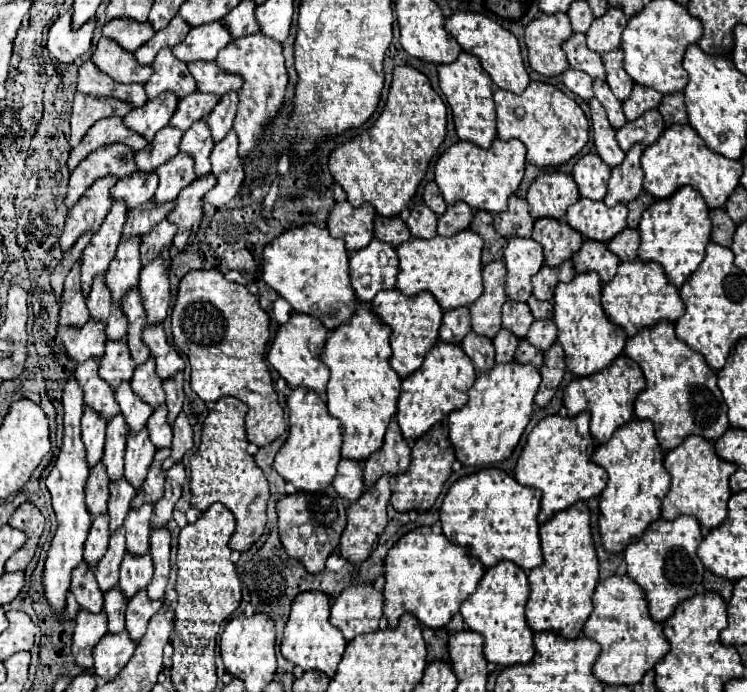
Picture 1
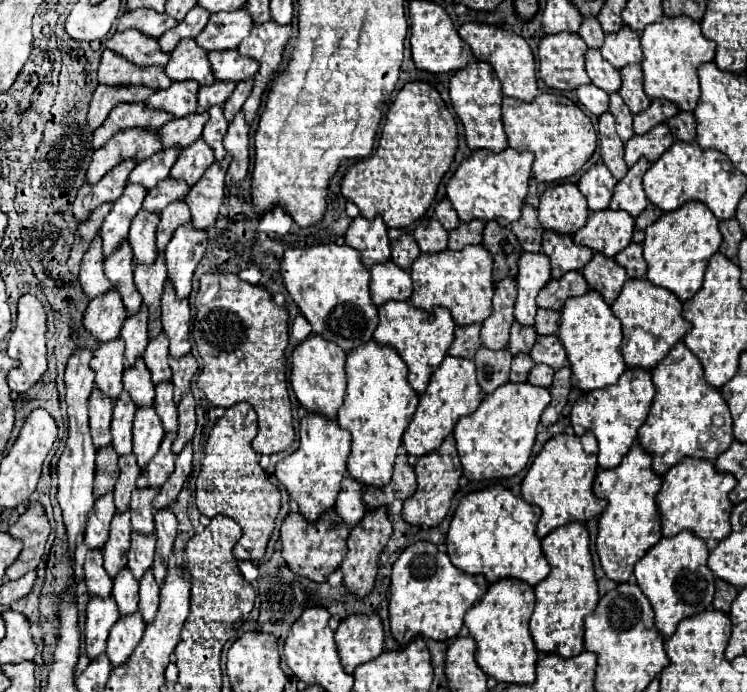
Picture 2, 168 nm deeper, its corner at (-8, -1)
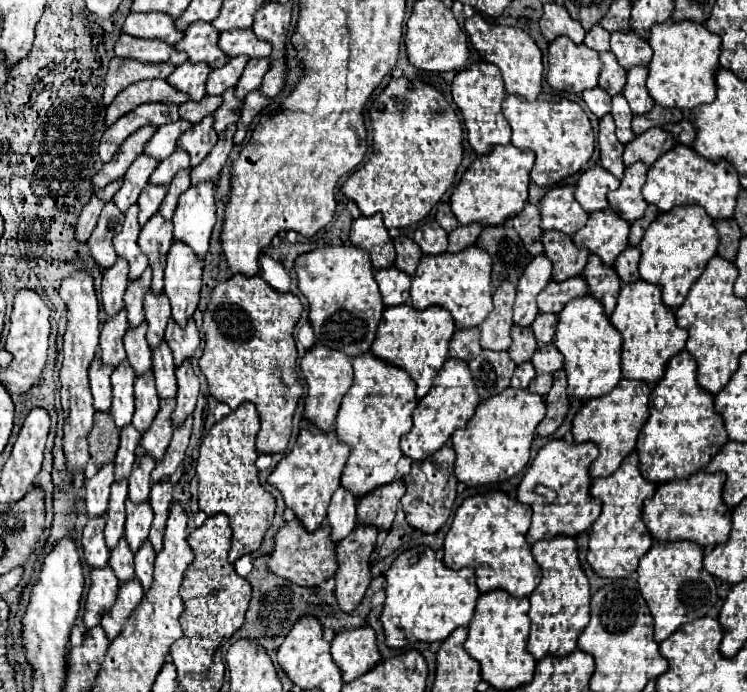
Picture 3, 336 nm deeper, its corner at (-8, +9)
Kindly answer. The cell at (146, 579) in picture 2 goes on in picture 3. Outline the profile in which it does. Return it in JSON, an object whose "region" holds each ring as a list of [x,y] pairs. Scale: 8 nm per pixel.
{"region":[[[144,542],[144,546],[136,552],[136,578],[140,580],[144,590],[150,590],[152,582],[154,582],[154,550],[150,542]]]}

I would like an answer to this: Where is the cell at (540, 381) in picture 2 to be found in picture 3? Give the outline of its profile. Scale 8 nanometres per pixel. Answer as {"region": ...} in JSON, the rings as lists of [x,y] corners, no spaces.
{"region":[[[542,374],[542,376],[536,376],[536,380],[532,380],[528,388],[532,388],[532,392],[540,396],[546,396],[550,386],[552,386],[552,374]]]}

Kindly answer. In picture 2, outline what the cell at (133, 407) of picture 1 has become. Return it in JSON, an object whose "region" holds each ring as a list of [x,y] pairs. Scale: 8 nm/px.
{"region":[[[142,356],[124,370],[124,388],[128,388],[136,406],[152,406],[154,402],[154,384]]]}

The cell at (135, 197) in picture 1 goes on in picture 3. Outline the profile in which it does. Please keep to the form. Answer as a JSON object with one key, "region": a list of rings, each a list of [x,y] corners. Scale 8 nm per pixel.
{"region":[[[178,120],[172,124],[164,124],[156,130],[156,134],[146,142],[144,154],[148,154],[150,158],[156,158],[158,162],[168,158],[174,150],[176,150],[176,140],[180,138],[180,134],[184,134],[192,124],[186,120]]]}

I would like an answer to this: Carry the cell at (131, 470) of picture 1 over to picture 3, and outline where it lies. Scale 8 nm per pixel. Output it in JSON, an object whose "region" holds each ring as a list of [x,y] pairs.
{"region":[[[152,372],[136,378],[134,398],[136,398],[136,412],[134,412],[132,424],[140,434],[144,434],[144,430],[148,430],[148,426],[154,422],[158,414],[158,402],[160,402],[156,394]]]}

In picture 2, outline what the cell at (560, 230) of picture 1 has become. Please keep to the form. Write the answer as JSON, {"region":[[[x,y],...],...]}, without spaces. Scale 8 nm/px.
{"region":[[[546,230],[542,236],[542,252],[550,258],[552,278],[560,280],[566,272],[580,272],[586,262],[592,260],[594,252],[584,246],[576,246],[572,236],[560,236],[556,232]]]}

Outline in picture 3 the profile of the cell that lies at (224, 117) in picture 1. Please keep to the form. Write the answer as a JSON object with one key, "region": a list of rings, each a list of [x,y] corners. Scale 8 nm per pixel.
{"region":[[[256,58],[256,60],[250,60],[236,84],[236,98],[244,98],[248,92],[256,90],[262,82],[262,76],[266,74],[268,70],[268,58]]]}

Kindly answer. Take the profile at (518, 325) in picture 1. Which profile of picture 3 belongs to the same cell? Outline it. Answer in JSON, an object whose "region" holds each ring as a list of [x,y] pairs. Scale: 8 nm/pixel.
{"region":[[[512,326],[510,334],[512,334],[512,346],[508,348],[510,358],[516,364],[522,364],[522,362],[530,360],[534,350],[536,350],[536,346],[538,346],[536,336],[532,334],[532,330],[524,328],[524,326]]]}

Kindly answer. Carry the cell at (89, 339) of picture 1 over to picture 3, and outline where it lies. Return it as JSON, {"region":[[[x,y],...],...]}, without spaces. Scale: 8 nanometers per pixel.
{"region":[[[118,258],[118,262],[104,272],[102,278],[102,308],[108,318],[114,318],[124,308],[124,290],[128,286],[128,264]]]}

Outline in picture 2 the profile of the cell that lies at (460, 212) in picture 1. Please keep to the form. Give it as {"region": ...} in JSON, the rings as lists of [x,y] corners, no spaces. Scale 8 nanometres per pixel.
{"region":[[[472,220],[468,224],[462,222],[456,230],[450,232],[448,250],[462,250],[468,244],[480,244],[482,230],[484,230],[484,222],[480,222],[480,220]]]}

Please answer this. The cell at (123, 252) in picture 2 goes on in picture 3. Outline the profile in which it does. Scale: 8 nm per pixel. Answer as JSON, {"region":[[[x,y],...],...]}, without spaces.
{"region":[[[132,206],[126,212],[126,220],[122,230],[116,234],[114,238],[114,250],[120,258],[124,258],[130,264],[130,282],[136,282],[136,278],[140,278],[140,274],[148,268],[148,258],[138,250],[138,234],[140,234],[140,226],[138,226],[138,206]]]}

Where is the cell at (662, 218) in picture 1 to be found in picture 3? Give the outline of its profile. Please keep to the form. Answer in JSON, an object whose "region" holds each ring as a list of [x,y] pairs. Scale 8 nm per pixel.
{"region":[[[678,206],[676,210],[662,212],[648,226],[640,242],[640,278],[662,286],[664,304],[678,308],[686,300],[692,284],[704,272],[708,260],[716,254],[716,246],[718,234],[714,228],[714,220],[708,218],[702,206]]]}

